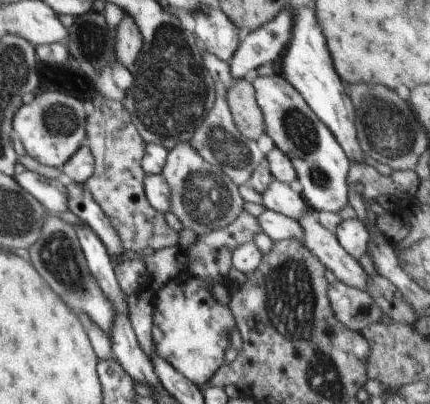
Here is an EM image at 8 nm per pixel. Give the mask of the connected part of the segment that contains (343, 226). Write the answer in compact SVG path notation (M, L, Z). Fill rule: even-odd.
M358 219L342 221L334 233L340 246L353 259L360 260L367 251L369 231Z

